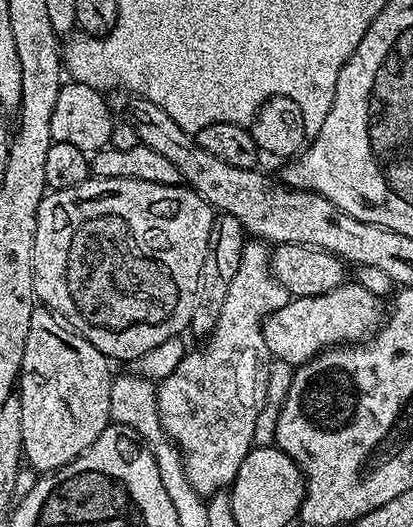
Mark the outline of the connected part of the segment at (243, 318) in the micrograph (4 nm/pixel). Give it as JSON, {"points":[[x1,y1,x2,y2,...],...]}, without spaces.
{"points":[[249,240,245,243,239,272,231,280,231,289,227,292,227,301,219,320,209,337,204,339,198,350,190,349,179,360,179,364,166,378,160,379,157,386,157,407,161,428,166,438,181,452,181,463,185,466,185,475,196,494,210,496,220,490,232,487,239,472,239,464,253,449,256,436,256,421,265,407,269,388,269,342,265,339,265,330,261,321,268,314,288,307,291,295,275,277,271,269,271,250,264,241]]}

